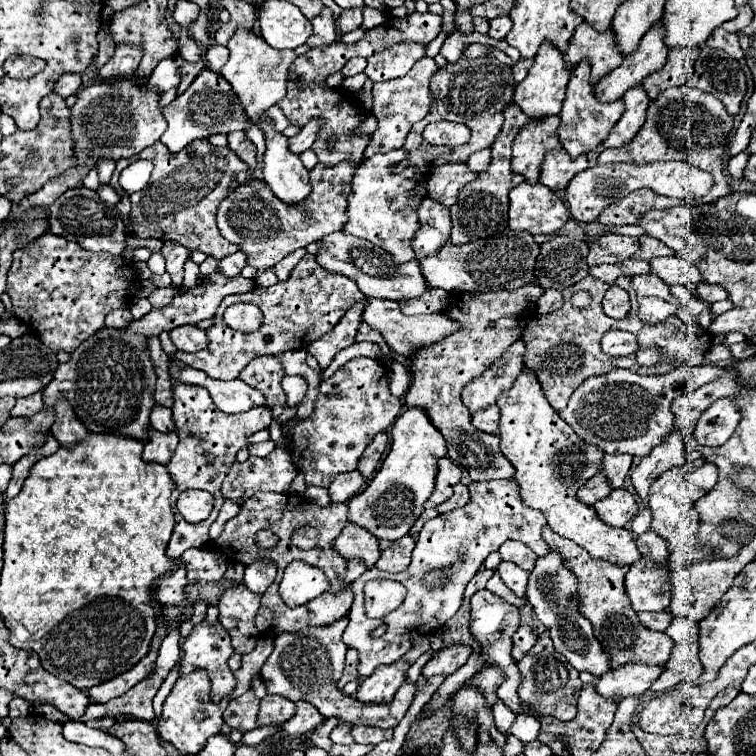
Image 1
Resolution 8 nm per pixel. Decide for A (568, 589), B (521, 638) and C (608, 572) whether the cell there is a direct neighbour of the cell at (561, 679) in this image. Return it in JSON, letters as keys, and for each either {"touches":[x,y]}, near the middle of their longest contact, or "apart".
{"A":{"touches":[560,652]},"B":{"touches":[528,650]},"C":"apart"}

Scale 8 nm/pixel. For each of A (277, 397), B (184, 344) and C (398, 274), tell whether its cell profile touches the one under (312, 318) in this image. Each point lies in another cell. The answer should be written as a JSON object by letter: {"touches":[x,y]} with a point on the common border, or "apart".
{"A":{"touches":[253,358]},"B":{"touches":[198,350]},"C":{"touches":[339,274]}}

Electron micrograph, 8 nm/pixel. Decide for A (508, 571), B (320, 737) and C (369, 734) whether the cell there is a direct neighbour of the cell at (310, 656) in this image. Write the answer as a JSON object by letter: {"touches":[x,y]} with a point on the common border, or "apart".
{"A":"apart","B":{"touches":[334,717]},"C":{"touches":[373,726]}}

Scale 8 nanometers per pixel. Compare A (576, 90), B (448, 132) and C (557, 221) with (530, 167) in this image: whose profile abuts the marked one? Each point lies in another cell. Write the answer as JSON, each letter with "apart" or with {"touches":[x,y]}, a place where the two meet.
{"A":{"touches":[556,132]},"B":"apart","C":{"touches":[531,183]}}

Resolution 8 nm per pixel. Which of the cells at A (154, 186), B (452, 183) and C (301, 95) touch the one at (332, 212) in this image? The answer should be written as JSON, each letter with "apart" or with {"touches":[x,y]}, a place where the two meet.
{"A":{"touches":[217,211]},"B":"apart","C":{"touches":[338,164]}}

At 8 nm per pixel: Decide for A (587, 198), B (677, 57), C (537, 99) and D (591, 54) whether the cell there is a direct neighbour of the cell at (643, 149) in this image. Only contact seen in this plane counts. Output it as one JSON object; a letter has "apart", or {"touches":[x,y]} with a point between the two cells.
{"A":{"touches":[668,161]},"B":{"touches":[668,88]},"C":"apart","D":"apart"}

